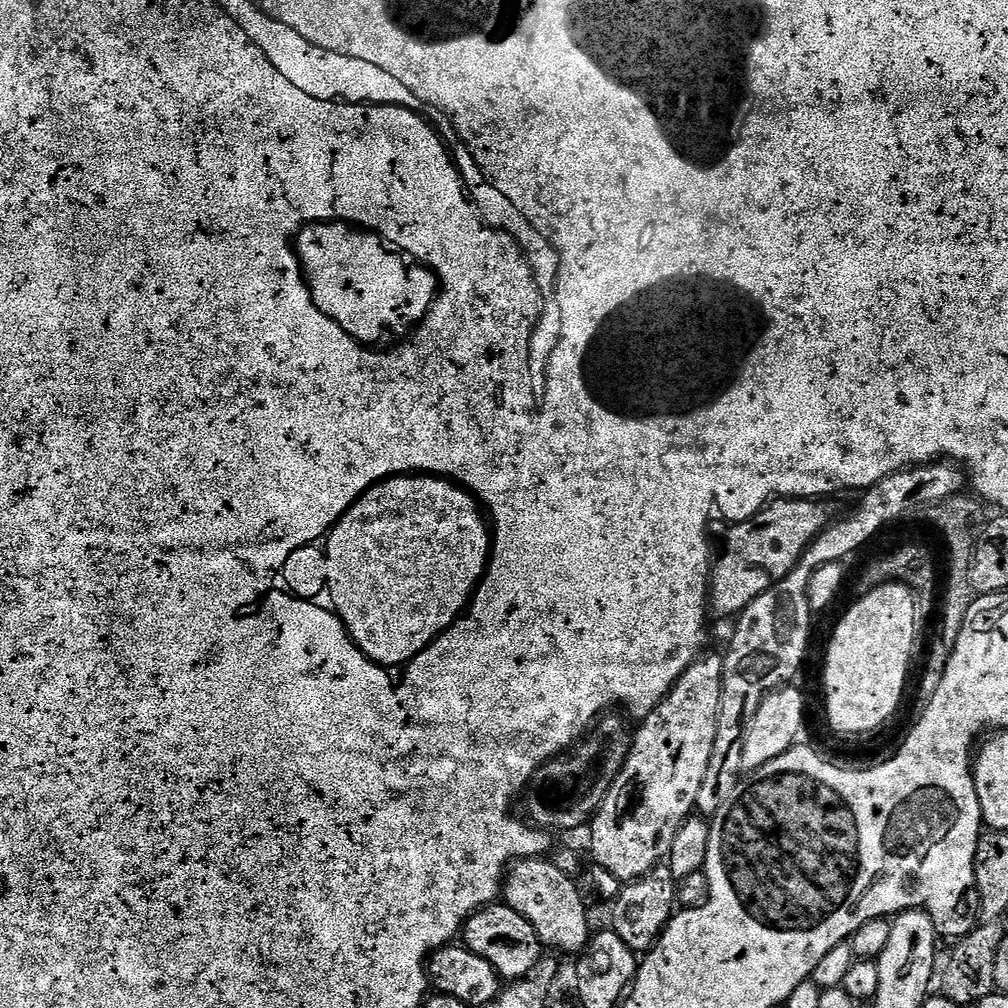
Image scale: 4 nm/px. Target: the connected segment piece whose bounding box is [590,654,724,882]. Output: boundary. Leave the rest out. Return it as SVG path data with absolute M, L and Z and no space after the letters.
M701 655L699 660L695 660L686 671L678 678L678 682L671 690L668 696L652 711L649 716L643 717L640 729L635 729L632 738L632 748L628 751L626 762L622 766L622 770L614 778L614 782L610 786L610 790L606 794L606 798L600 804L600 809L590 821L590 829L592 828L592 857L591 859L606 870L610 870L610 874L614 874L614 878L618 878L621 882L631 882L642 878L651 868L656 867L667 857L670 846L674 842L674 834L678 834L678 830L686 821L696 812L696 803L698 802L698 790L702 790L702 778L706 778L706 766L710 766L710 754L714 750L714 738L718 730L718 710L720 709L720 699L722 698L722 678L724 677L724 658L723 655L708 656Z

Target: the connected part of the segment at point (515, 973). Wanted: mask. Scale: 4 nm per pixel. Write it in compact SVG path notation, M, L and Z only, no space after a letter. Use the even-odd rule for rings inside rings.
M493 902L472 914L463 926L462 944L478 954L478 958L486 958L497 976L508 982L529 976L542 959L542 945L534 926L503 902Z

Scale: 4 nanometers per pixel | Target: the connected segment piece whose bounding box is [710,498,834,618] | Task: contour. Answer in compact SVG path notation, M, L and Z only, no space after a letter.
M777 498L767 506L760 509L760 513L749 520L742 520L731 525L728 532L728 541L724 544L724 553L715 557L710 568L710 608L713 613L720 616L739 617L745 606L754 602L758 594L770 590L770 586L777 580L786 578L790 570L802 558L802 554L812 544L819 532L824 531L833 523L831 503L820 498Z

